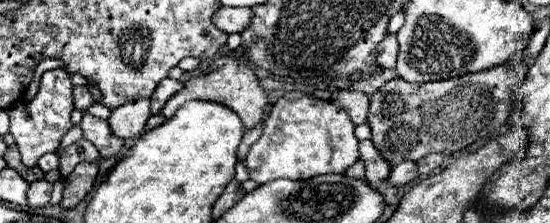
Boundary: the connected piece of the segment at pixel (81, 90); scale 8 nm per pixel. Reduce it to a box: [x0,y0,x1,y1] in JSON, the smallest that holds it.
[74,87,94,111]

